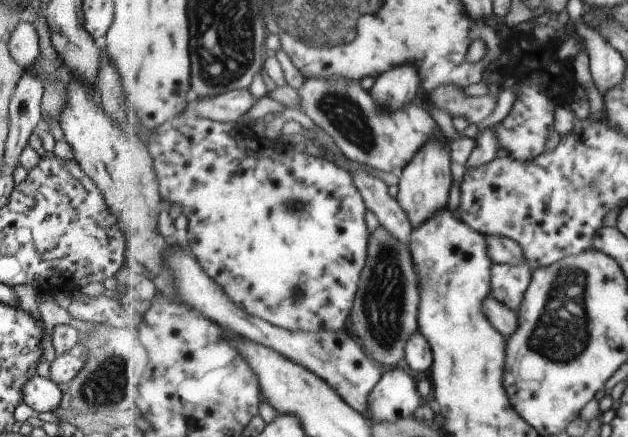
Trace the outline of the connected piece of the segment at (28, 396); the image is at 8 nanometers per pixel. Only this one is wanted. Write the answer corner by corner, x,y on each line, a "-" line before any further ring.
37,374
29,378
22,387
22,402
33,411
55,411
61,401
61,391
50,379

